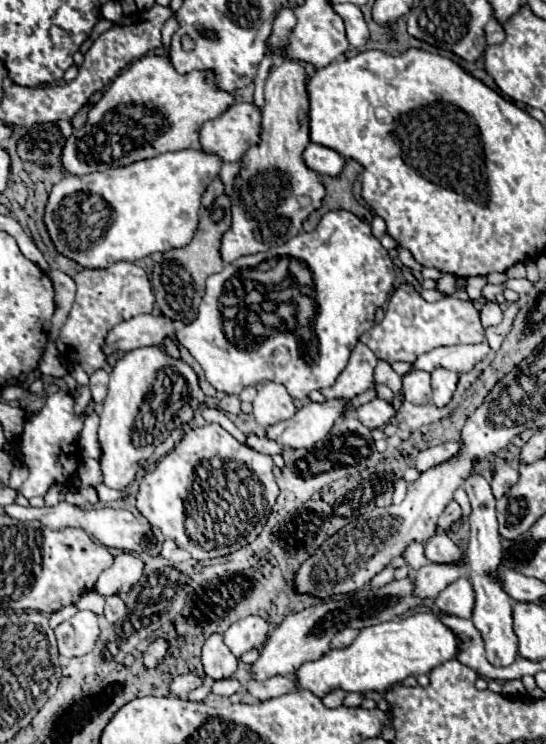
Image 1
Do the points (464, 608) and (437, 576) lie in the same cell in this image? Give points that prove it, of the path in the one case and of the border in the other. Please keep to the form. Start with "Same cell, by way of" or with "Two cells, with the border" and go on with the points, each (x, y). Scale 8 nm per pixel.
Two cells, with the border (431, 602), (450, 583), (453, 583), (460, 577), (468, 576)

